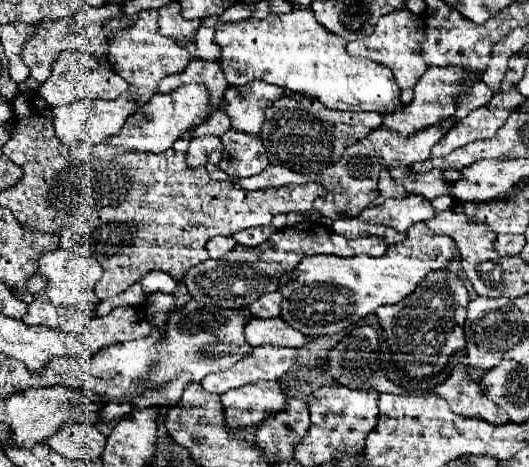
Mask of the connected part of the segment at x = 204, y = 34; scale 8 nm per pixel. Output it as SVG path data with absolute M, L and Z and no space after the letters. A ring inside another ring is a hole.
M209 16L201 22L201 28L197 30L195 34L195 44L197 44L197 50L201 54L203 60L215 60L215 56L219 56L219 46L213 42L213 34L215 34L215 26L221 18L219 16Z

